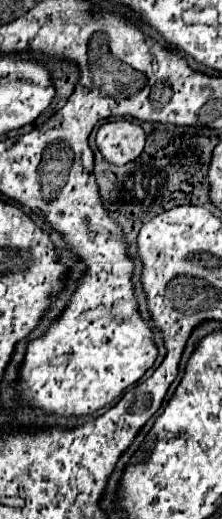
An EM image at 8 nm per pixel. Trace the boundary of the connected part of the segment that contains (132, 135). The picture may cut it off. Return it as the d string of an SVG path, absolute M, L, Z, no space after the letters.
M121 119L101 125L95 143L105 161L113 165L125 165L141 155L145 145L145 133L139 125Z

